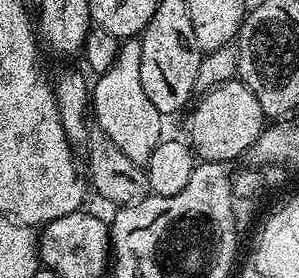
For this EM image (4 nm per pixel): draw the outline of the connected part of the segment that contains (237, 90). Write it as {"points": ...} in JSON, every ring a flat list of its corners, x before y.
{"points":[[238,78,221,83,212,91,202,92,199,104,191,115,189,142,198,158,208,163,230,164,238,155,246,156,263,132,265,116,257,97]]}

